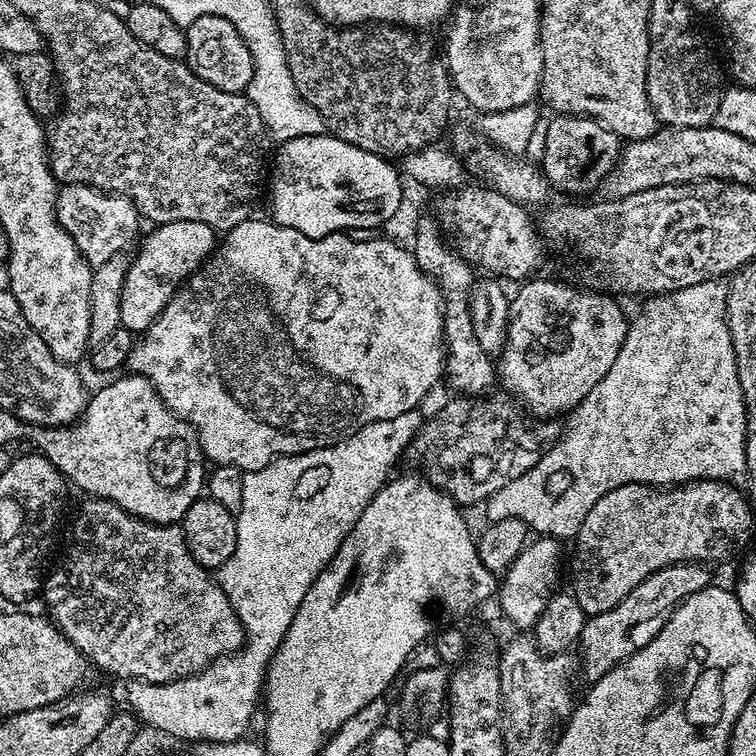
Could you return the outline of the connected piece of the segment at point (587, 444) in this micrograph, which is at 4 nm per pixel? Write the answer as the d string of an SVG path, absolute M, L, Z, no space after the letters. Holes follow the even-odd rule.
M720 278L707 280L677 292L653 295L649 300L652 301L636 317L631 317L614 366L606 370L606 378L571 413L572 421L563 429L562 439L534 467L526 470L522 478L514 478L510 486L502 486L498 494L490 497L486 502L490 515L520 519L541 537L572 538L590 508L616 487L628 483L675 486L689 480L736 482L747 473L748 430L742 430L742 438L698 436L700 426L706 432L706 422L708 430L712 422L712 416L704 414L700 424L700 412L712 410L708 406L706 410L694 410L692 400L692 386L700 390L710 386L708 380L700 380L700 372L708 378L714 370L736 365L726 310L727 283ZM676 370L686 372L682 374L682 386L686 388L682 390L686 396L682 402L684 408L678 410Z

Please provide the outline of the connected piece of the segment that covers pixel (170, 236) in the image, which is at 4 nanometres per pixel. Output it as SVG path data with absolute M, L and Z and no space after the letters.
M166 222L155 225L144 240L140 253L131 257L126 282L122 282L120 327L142 334L162 314L166 302L192 273L212 255L217 243L217 229L206 222Z

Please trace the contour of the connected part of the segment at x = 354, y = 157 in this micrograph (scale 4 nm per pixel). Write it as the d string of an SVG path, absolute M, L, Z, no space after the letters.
M331 134L290 138L283 141L277 148L280 149L276 152L276 161L273 164L271 161L270 164L270 176L272 172L272 213L270 213L270 219L273 224L281 224L290 230L298 230L307 236L331 236L339 233L341 230L352 230L348 228L380 228L387 220L395 218L396 211L400 208L400 199L403 198L404 192L400 189L401 173L398 171L398 168L398 173L396 173L396 168L392 165L395 163L391 159L379 156L378 154L370 154L366 150L362 150L345 140L340 140Z

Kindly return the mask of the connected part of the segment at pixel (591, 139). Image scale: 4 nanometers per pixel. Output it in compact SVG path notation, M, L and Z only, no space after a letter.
M553 115L550 127L546 129L546 146L542 150L542 158L538 161L544 176L553 189L561 188L564 192L592 192L604 179L609 179L615 169L622 151L621 137L615 136L606 125L590 116Z

